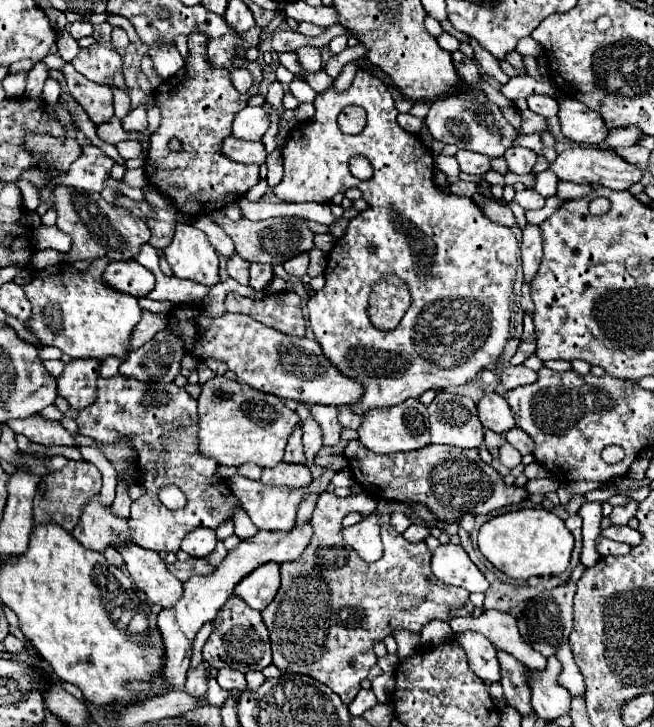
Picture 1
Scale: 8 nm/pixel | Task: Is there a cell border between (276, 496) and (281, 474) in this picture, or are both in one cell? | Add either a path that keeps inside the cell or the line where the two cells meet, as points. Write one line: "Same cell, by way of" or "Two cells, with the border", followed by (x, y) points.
Two cells, with the border (259, 480), (259, 482), (262, 483), (262, 485), (267, 485), (268, 487), (289, 487), (294, 489), (309, 486), (309, 484), (313, 480)

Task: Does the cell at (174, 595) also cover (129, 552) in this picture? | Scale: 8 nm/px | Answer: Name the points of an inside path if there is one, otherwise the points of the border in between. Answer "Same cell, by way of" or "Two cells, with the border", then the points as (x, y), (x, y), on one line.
Same cell, by way of (163, 592)

